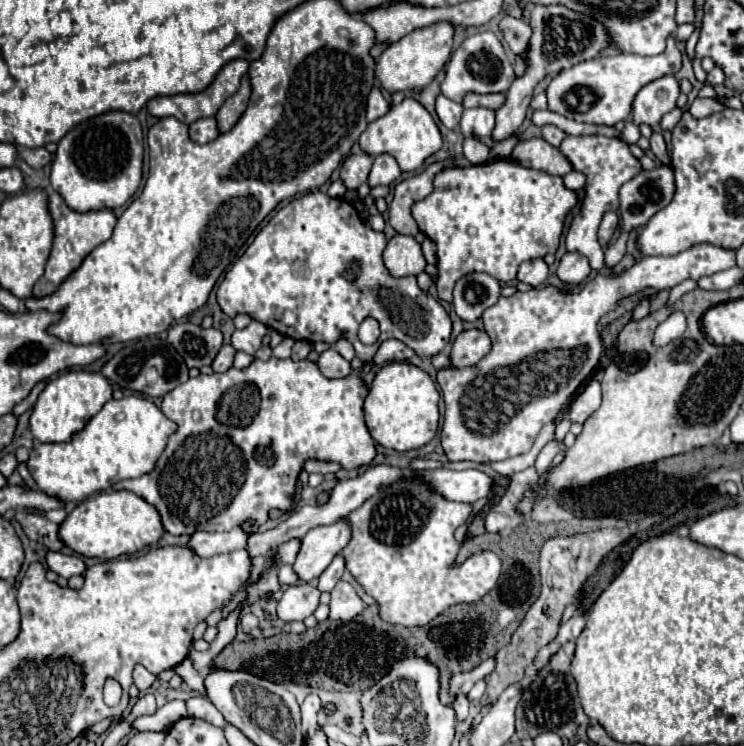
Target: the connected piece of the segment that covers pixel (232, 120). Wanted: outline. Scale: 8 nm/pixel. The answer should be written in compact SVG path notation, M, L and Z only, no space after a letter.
M248 75L242 79L240 89L226 99L226 103L220 107L218 115L216 115L216 123L220 133L226 133L228 129L232 129L236 125L236 121L240 119L240 115L246 111L248 99L250 99L250 83L248 83Z

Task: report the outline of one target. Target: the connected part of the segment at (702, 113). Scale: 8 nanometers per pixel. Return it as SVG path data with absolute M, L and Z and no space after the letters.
M697 97L691 104L689 111L696 119L704 118L712 113L721 111L725 107L715 100L706 100L715 98L701 98Z

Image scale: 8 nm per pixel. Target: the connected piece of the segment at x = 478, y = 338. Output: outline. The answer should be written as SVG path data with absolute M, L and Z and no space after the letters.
M470 329L456 337L456 341L452 343L450 359L454 367L470 367L476 365L490 349L492 349L492 341L488 333Z

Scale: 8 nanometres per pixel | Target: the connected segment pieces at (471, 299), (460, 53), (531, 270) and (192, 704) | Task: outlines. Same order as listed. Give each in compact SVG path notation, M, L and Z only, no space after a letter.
M470 273L454 287L454 309L462 321L474 323L482 313L496 305L500 297L500 283L488 273Z
M484 31L484 33L476 33L464 39L464 43L456 49L456 53L452 55L448 69L446 69L446 79L442 81L440 89L442 95L462 103L466 93L506 93L512 85L512 81L516 79L512 63L508 61L502 43L498 41L498 37L492 31Z
M534 259L534 261L526 261L520 265L518 269L518 281L528 283L532 287L538 287L546 281L548 277L548 265L544 263L544 259Z
M192 697L186 701L188 707L188 717L198 717L204 721L210 721L212 725L218 725L220 729L226 725L226 719L222 717L222 713L212 705L212 701L208 697Z

